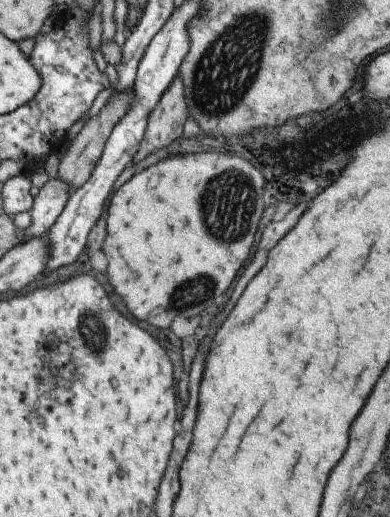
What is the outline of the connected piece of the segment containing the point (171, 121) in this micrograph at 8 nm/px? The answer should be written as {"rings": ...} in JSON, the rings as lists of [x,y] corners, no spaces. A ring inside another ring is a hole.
{"rings":[[[175,77],[163,91],[151,113],[143,131],[141,143],[130,163],[139,163],[146,155],[169,145],[181,135],[181,127],[187,119],[187,107],[183,101],[183,85]]]}

